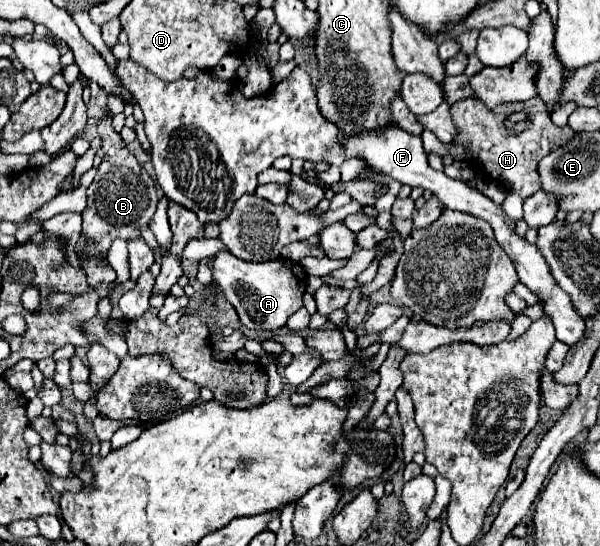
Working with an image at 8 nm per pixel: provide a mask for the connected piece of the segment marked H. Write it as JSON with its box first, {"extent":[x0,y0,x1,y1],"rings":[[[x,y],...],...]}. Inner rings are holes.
{"extent":[451,96,573,198],"rings":[[[539,96],[527,102],[499,104],[493,110],[489,110],[479,98],[467,98],[451,106],[451,116],[457,128],[453,142],[461,144],[467,150],[469,160],[481,166],[489,178],[501,182],[509,192],[521,198],[539,190],[537,162],[573,138],[569,126],[559,128],[551,122],[551,114]]]}

